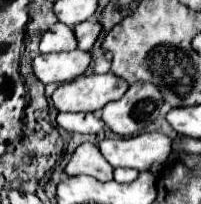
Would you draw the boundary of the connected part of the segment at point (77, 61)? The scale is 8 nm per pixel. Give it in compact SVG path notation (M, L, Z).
M81 49L67 51L67 53L49 53L39 55L33 61L35 75L41 83L67 83L75 77L83 75L91 63L91 53Z

